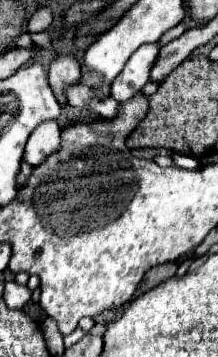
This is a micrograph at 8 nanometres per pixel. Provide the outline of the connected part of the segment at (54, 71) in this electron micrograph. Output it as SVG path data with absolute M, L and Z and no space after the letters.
M57 55L49 65L49 85L61 106L67 104L63 87L75 85L81 77L81 66L73 55Z

